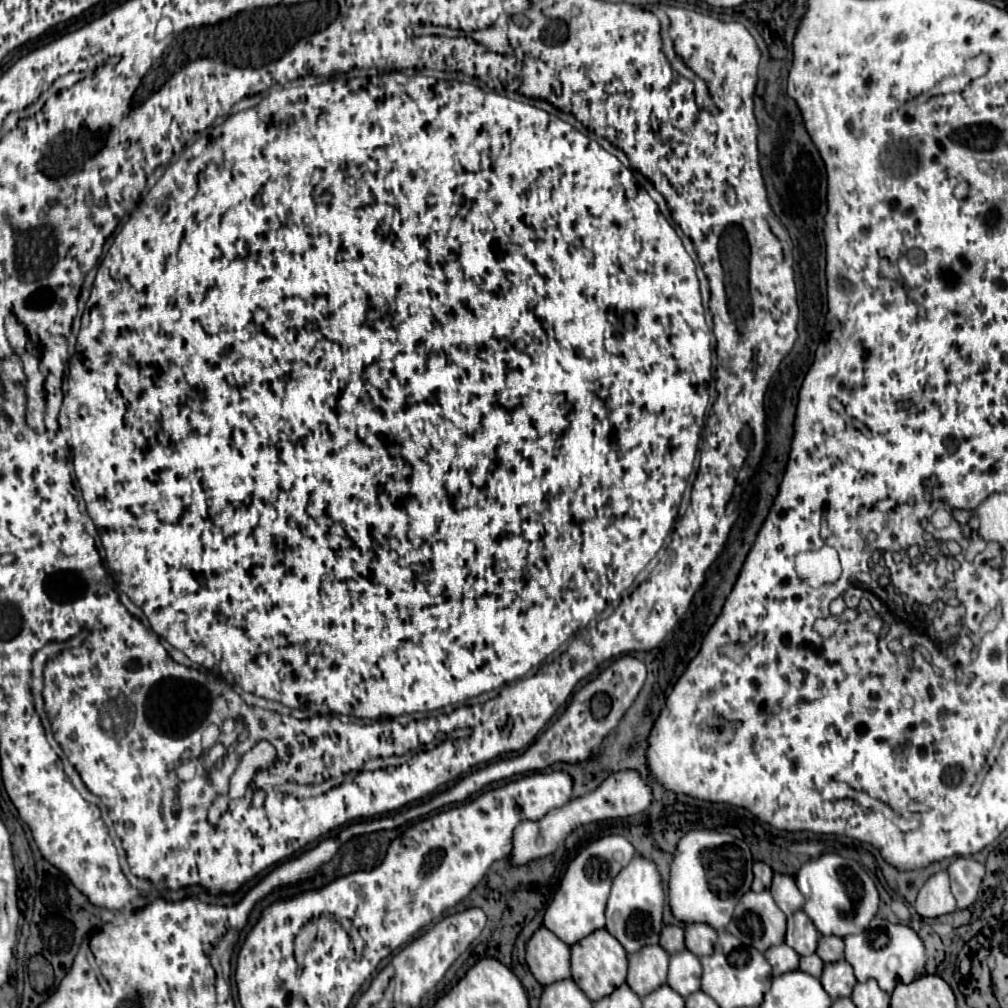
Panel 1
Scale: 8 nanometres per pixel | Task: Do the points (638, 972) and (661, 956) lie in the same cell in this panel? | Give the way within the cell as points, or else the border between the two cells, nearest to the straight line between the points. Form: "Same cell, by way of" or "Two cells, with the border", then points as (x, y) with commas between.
Same cell, by way of (649, 964)

